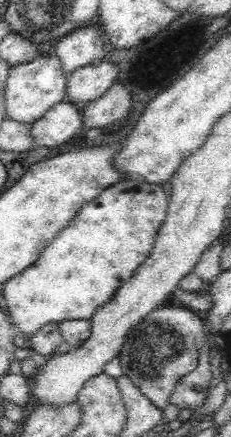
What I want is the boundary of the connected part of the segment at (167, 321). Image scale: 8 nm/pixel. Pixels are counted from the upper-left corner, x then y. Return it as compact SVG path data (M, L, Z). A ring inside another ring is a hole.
M188 307L157 308L145 315L137 326L129 330L125 344L118 353L123 374L159 408L169 404L175 385L186 374L195 370L199 350L208 336L207 324Z

